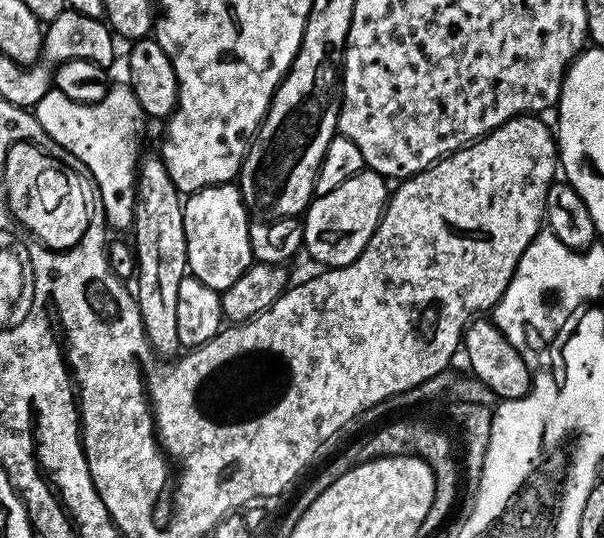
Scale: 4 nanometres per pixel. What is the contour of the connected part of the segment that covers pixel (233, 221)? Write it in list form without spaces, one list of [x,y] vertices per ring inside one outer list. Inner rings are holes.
[[[229,183],[200,189],[187,194],[184,201],[186,255],[188,273],[206,287],[222,291],[230,287],[254,263],[250,247],[250,211],[244,205],[239,184]]]

